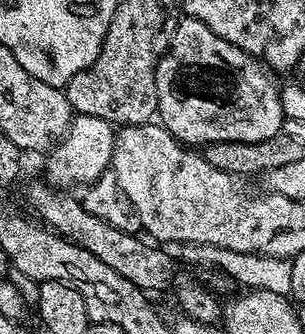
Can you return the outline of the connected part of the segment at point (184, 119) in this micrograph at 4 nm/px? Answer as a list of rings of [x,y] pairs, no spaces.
[[[182,18],[179,24],[177,21],[170,38],[170,47],[162,55],[162,60],[158,63],[158,69],[156,70],[157,119],[160,121],[162,127],[172,133],[178,140],[178,143],[183,146],[198,146],[194,144],[205,146],[215,144],[216,142],[228,142],[229,140],[232,142],[264,142],[264,138],[272,138],[283,131],[284,121],[282,97],[279,89],[277,87],[274,89],[273,82],[266,75],[268,75],[267,69],[259,61],[255,60],[253,56],[248,55],[244,50],[232,46],[232,42],[224,42],[224,38],[212,34],[212,30],[208,30],[208,26],[204,26],[204,22]]]

